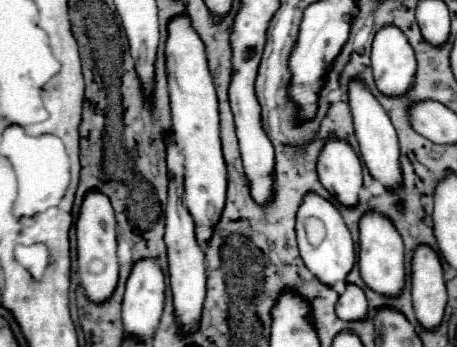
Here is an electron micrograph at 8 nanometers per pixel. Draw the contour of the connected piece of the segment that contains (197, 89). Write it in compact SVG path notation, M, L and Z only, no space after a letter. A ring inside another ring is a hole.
M176 16L168 24L166 72L170 88L172 132L184 156L184 206L194 218L196 240L210 242L214 226L218 224L226 204L228 180L218 134L218 100L206 62L206 50L202 40L194 36L194 28L190 28L190 20L186 20L186 16Z

